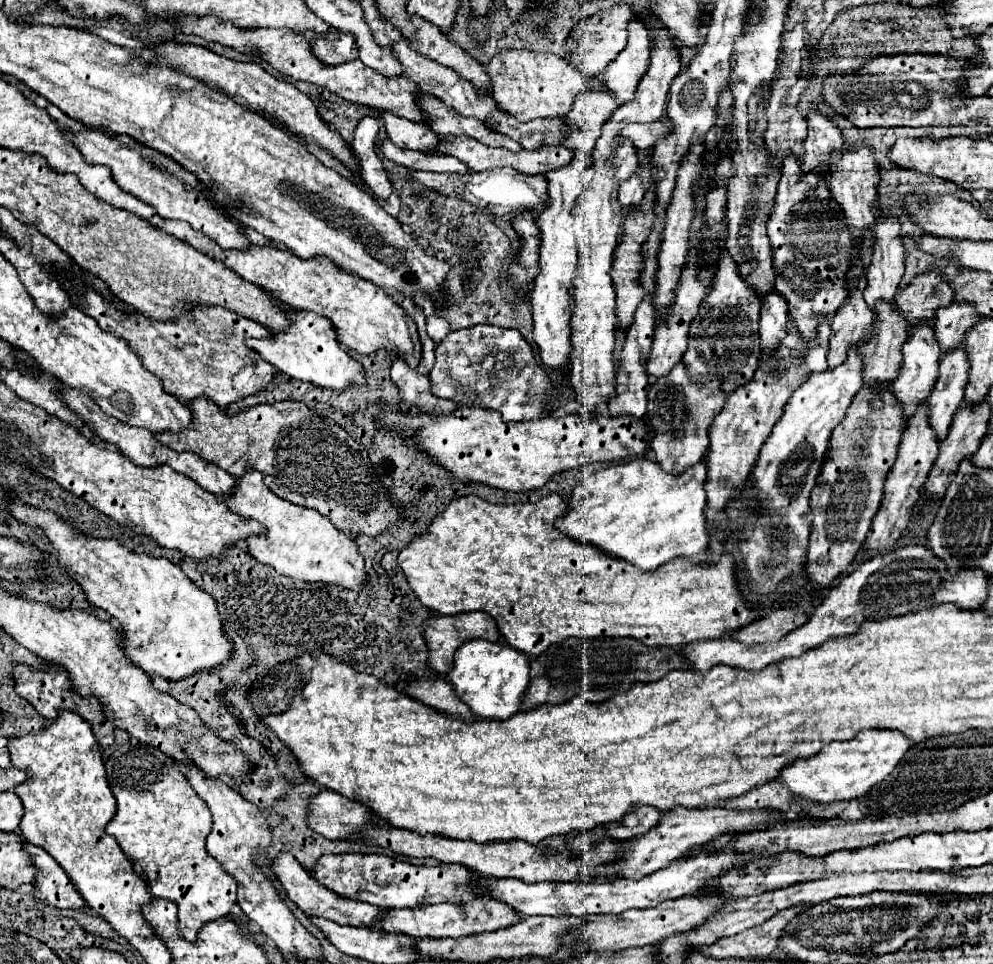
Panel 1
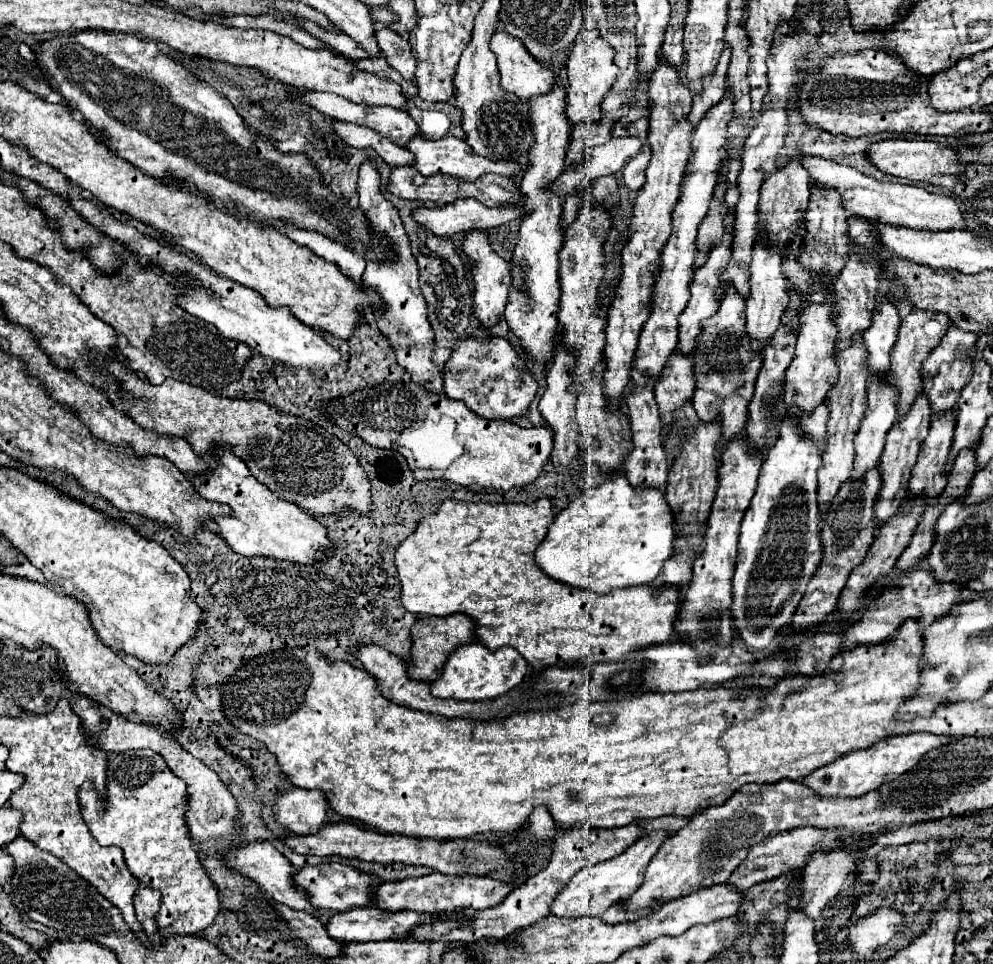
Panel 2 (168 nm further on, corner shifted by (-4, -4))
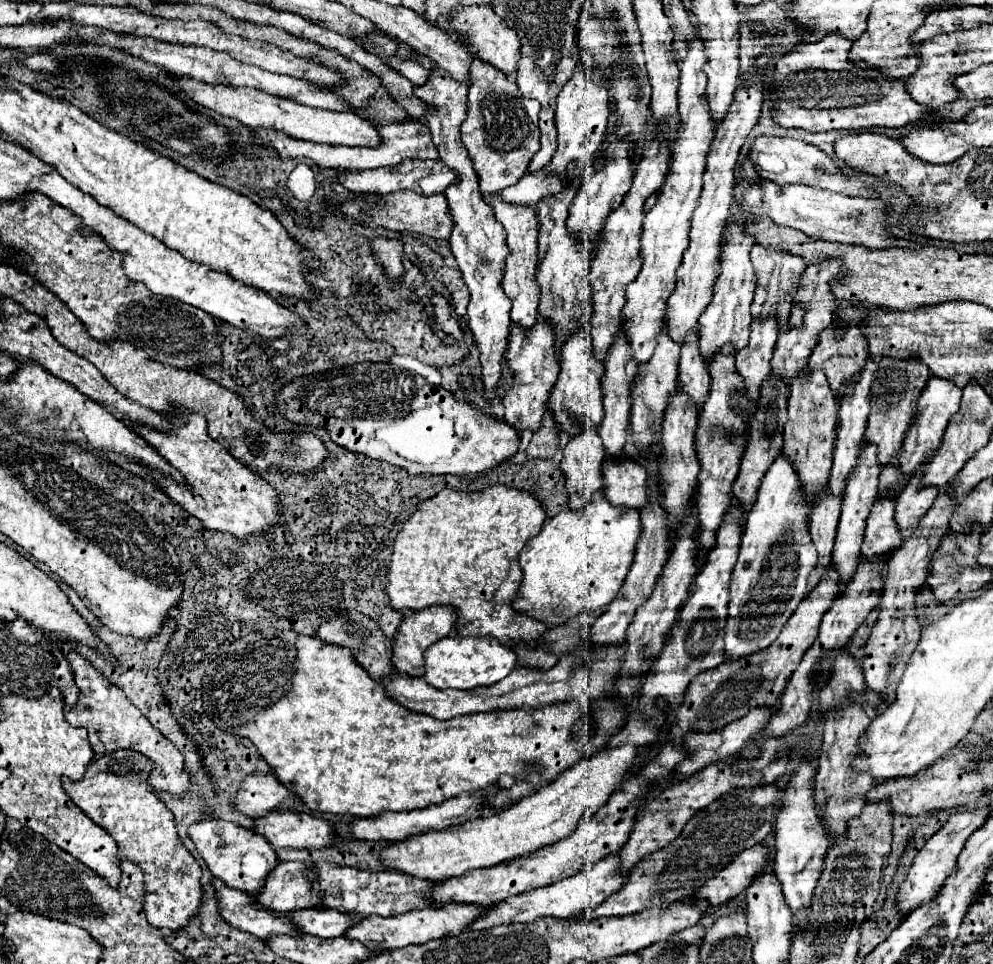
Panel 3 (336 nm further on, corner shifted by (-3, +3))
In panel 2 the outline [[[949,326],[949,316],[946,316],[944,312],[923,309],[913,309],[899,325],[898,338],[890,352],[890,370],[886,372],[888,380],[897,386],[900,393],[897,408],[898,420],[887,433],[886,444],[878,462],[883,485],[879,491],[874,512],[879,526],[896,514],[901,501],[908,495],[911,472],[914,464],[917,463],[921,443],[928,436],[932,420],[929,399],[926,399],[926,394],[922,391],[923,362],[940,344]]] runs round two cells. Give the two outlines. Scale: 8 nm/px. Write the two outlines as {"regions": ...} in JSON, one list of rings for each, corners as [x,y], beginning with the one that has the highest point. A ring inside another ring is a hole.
{"regions":[[[[913,309],[907,314],[898,328],[898,338],[892,352],[890,352],[890,370],[886,372],[888,380],[897,386],[899,395],[898,417],[902,417],[909,411],[914,397],[922,392],[922,368],[923,362],[928,358],[933,349],[940,344],[947,329],[949,329],[949,316],[944,312]]],[[[924,391],[918,392],[917,396],[914,397],[913,403],[910,405],[909,411],[902,415],[902,417],[898,417],[898,420],[895,421],[893,427],[889,429],[889,433],[887,433],[886,444],[878,462],[883,485],[874,507],[879,526],[896,514],[901,501],[908,495],[911,472],[914,464],[917,463],[921,443],[928,436],[931,420],[932,409],[929,399],[926,399]]]]}

